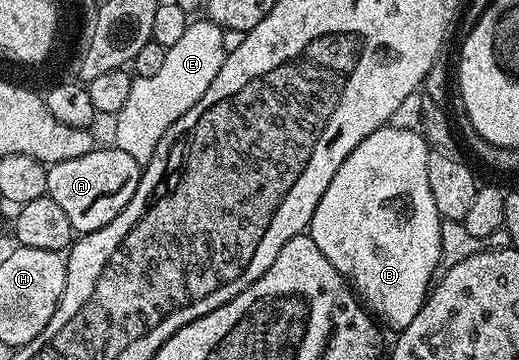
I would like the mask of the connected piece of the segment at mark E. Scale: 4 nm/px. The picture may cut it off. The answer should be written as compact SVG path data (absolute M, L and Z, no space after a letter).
M197 17L190 22L187 29L183 29L183 37L175 41L175 45L165 48L165 58L160 70L152 77L136 77L135 83L138 88L127 97L123 109L112 120L112 142L123 153L128 153L136 163L147 164L155 153L163 133L207 93L211 81L215 81L215 73L223 65L227 54L225 47L226 32L220 25L208 17Z

